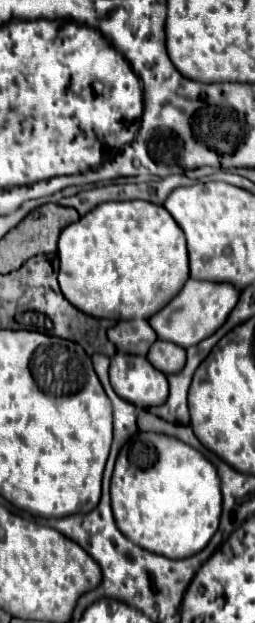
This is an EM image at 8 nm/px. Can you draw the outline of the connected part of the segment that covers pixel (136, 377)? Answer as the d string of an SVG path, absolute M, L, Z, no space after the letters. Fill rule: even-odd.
M114 354L110 362L110 382L120 398L138 408L160 406L168 398L166 376L144 356Z

